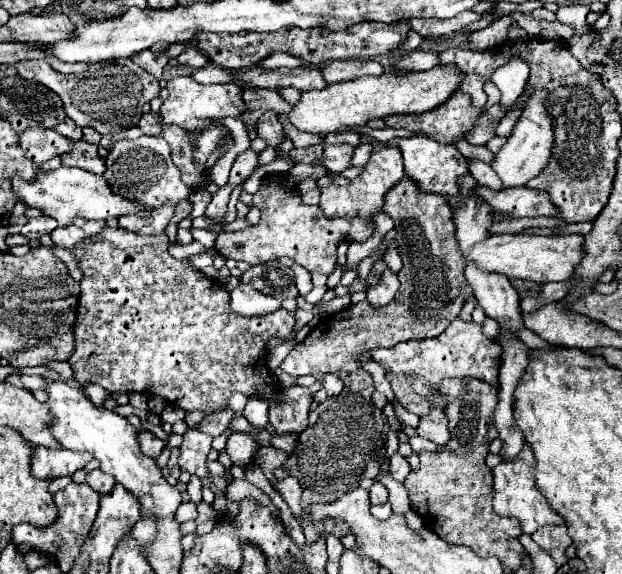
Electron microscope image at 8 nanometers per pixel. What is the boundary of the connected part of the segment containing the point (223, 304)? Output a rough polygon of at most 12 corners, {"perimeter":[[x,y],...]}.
{"perimeter":[[105,228],[83,270],[79,384],[221,412],[277,402],[267,342],[167,250]]}

